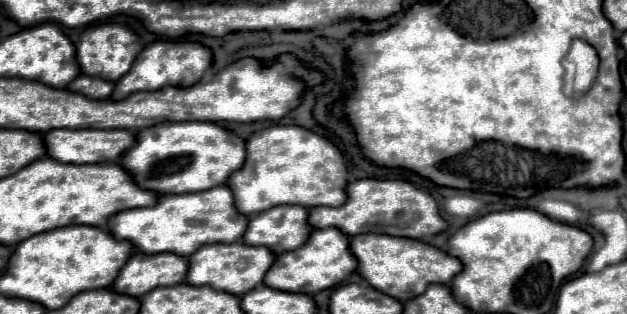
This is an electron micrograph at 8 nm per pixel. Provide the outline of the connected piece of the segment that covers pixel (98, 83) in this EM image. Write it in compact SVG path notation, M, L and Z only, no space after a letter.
M80 75L76 77L68 89L76 91L76 93L82 93L90 99L108 99L114 91L114 83L110 81L102 81L100 77L86 77L86 75Z

